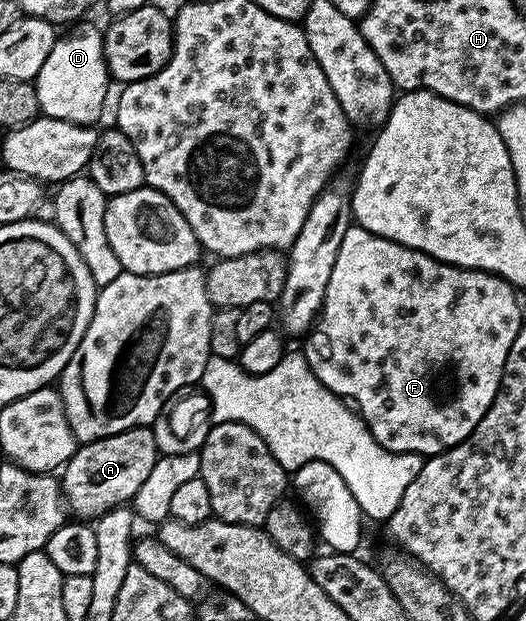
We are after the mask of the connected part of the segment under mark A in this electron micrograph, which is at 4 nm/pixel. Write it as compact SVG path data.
M145 425L108 435L104 439L79 444L74 454L60 469L60 488L67 510L75 518L97 519L110 509L133 502L140 483L148 479L160 456L155 430Z

